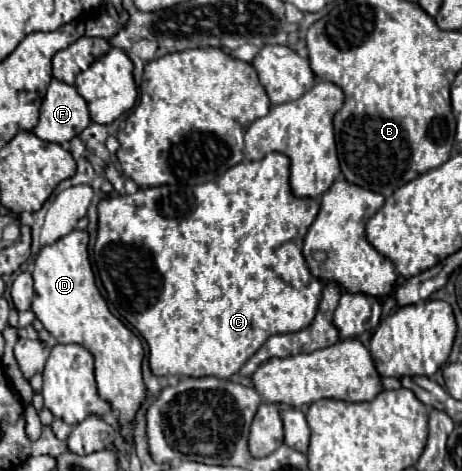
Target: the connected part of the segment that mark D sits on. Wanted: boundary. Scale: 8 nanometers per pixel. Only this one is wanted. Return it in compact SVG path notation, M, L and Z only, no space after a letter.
M76 229L58 239L56 243L42 247L34 261L32 277L32 311L36 319L58 343L78 343L94 355L98 393L114 409L120 411L122 435L128 437L134 413L146 397L140 369L144 347L140 339L110 313L104 297L96 287L92 265L88 259L88 231Z

